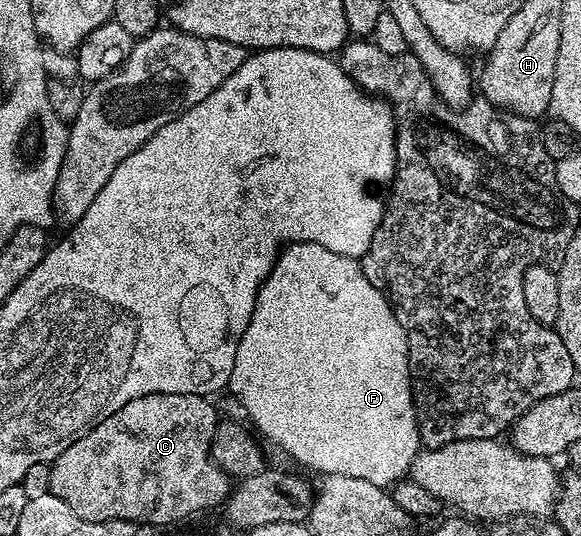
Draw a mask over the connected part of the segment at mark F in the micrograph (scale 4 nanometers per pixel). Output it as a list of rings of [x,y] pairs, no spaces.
[[[292,243],[283,248],[275,268],[271,270],[271,275],[261,285],[253,317],[249,317],[249,325],[239,338],[229,391],[235,394],[235,399],[243,406],[244,413],[251,418],[252,425],[265,438],[272,439],[285,454],[292,455],[301,466],[308,467],[311,471],[319,471],[320,476],[361,477],[365,481],[373,481],[373,485],[387,489],[410,472],[411,462],[421,450],[419,422],[415,420],[415,401],[411,397],[408,342],[409,336],[399,322],[390,299],[382,291],[369,285],[359,259],[350,259],[341,253],[333,253],[333,249],[325,245]]]

